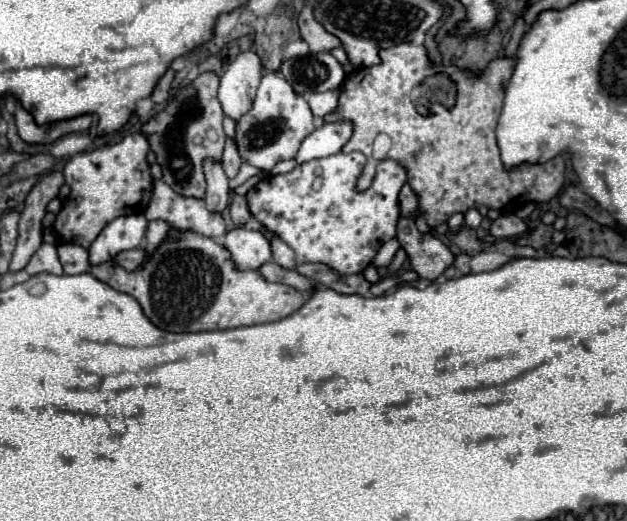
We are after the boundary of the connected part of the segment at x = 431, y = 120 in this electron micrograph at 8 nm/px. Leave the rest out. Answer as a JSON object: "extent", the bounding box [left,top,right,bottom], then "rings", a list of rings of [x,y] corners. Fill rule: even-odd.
{"extent":[325,43,565,229],"rings":[[[413,43],[383,49],[379,55],[383,59],[381,65],[357,69],[345,79],[337,111],[325,117],[325,121],[345,119],[355,125],[353,137],[343,147],[343,153],[359,151],[369,157],[357,181],[359,191],[365,191],[371,179],[371,143],[377,133],[387,133],[393,141],[389,157],[405,169],[407,181],[417,193],[419,207],[431,229],[447,221],[453,213],[465,213],[473,205],[517,211],[529,201],[549,201],[559,193],[565,183],[565,159],[561,155],[547,163],[521,163],[511,169],[505,169],[499,157],[495,129],[503,109],[505,85],[517,63],[515,57],[497,57],[483,73],[473,73],[457,65],[435,65],[427,49]],[[435,71],[449,73],[457,83],[457,103],[451,111],[443,105],[433,105],[431,115],[423,117],[415,111],[409,93]]]}

